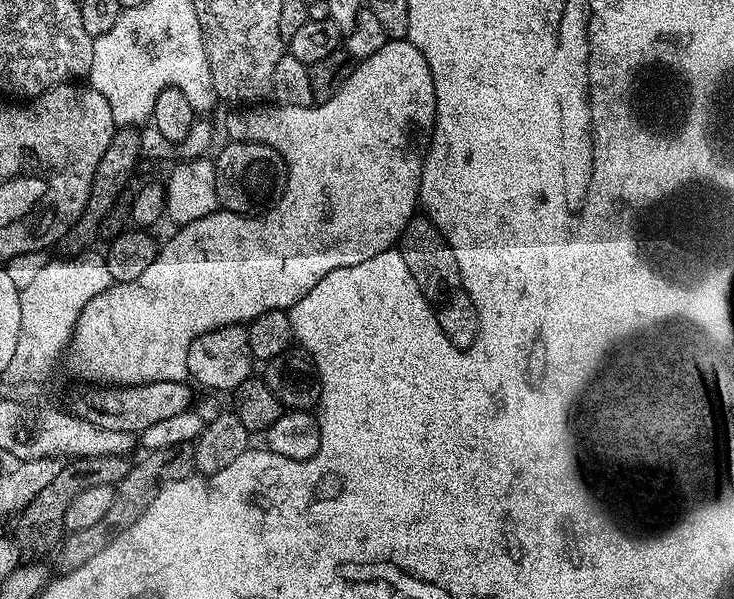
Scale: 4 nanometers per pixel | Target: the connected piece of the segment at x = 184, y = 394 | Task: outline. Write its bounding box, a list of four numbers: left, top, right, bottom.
[80,380,193,434]

